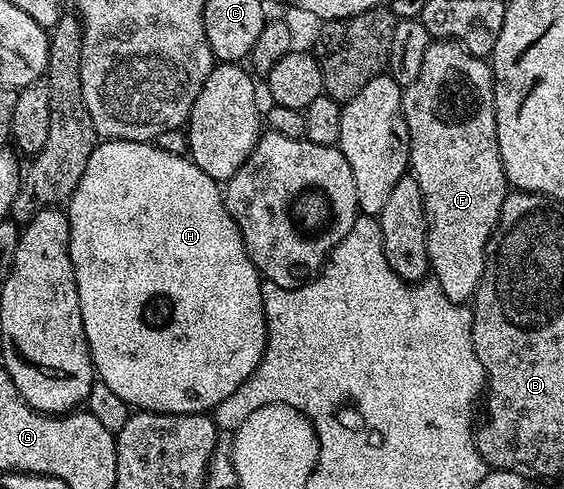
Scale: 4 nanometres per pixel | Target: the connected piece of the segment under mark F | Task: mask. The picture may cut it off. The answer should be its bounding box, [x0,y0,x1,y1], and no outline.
[402,39,508,304]

